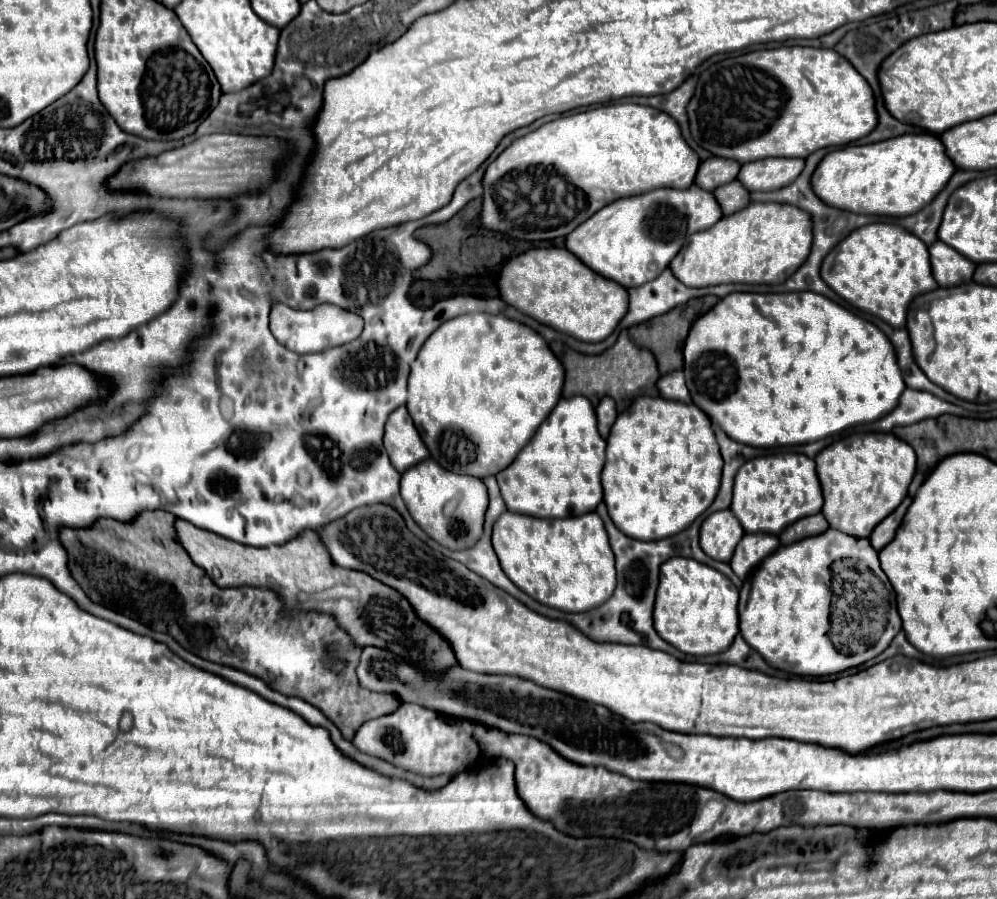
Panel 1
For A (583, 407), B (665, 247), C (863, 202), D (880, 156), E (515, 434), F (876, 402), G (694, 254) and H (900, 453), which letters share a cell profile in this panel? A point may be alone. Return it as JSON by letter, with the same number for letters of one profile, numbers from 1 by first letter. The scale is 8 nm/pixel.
{"A":1,"B":2,"C":3,"D":3,"E":4,"F":5,"G":6,"H":7}

